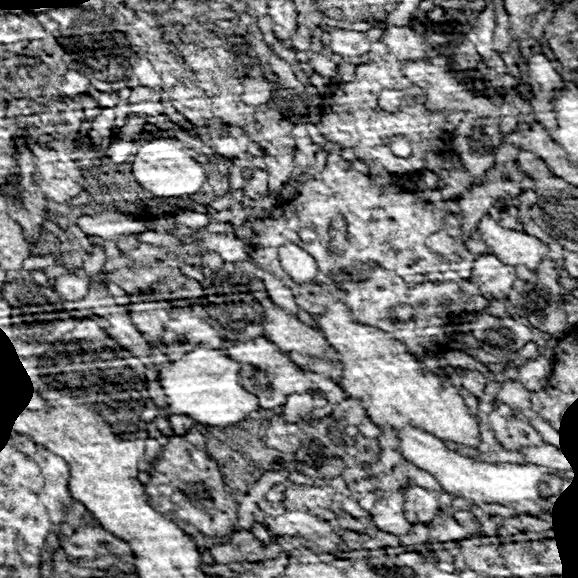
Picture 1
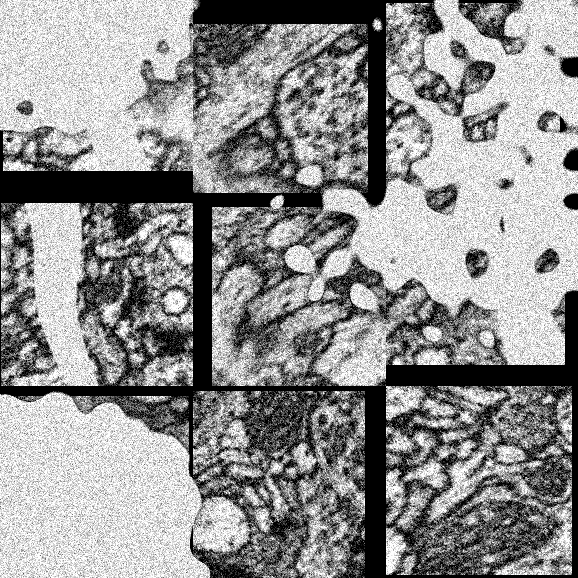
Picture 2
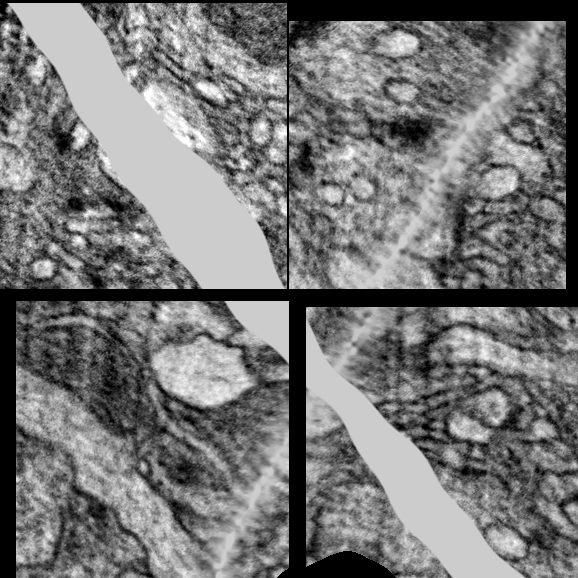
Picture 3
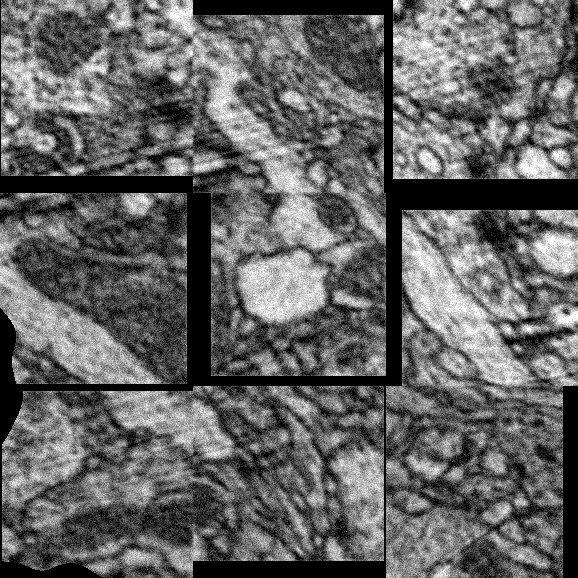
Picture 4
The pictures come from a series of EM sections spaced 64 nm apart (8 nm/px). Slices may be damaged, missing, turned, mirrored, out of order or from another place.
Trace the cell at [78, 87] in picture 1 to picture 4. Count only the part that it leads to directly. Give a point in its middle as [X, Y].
[120, 19]

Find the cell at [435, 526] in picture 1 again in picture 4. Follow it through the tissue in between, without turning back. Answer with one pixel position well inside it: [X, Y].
[495, 461]

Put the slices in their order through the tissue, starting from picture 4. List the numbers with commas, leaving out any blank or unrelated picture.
4, 3, 2, 1

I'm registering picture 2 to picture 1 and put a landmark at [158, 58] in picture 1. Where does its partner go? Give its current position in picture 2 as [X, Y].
[222, 424]

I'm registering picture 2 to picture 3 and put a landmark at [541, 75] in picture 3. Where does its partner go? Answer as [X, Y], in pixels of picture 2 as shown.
[83, 285]

